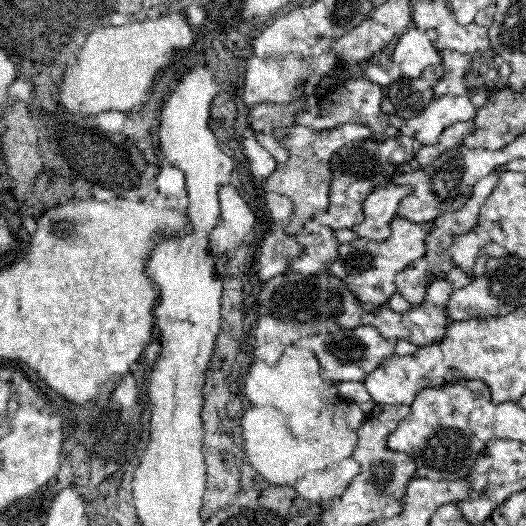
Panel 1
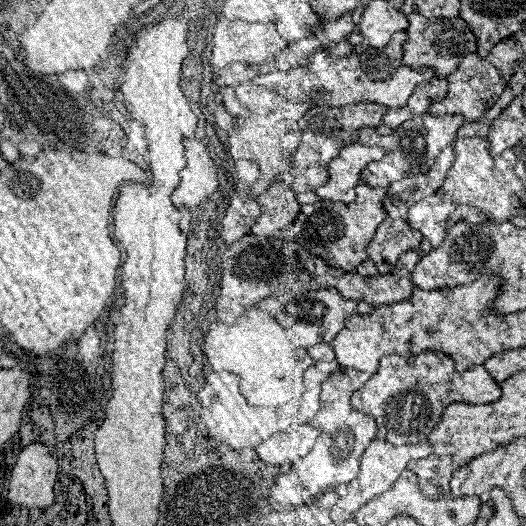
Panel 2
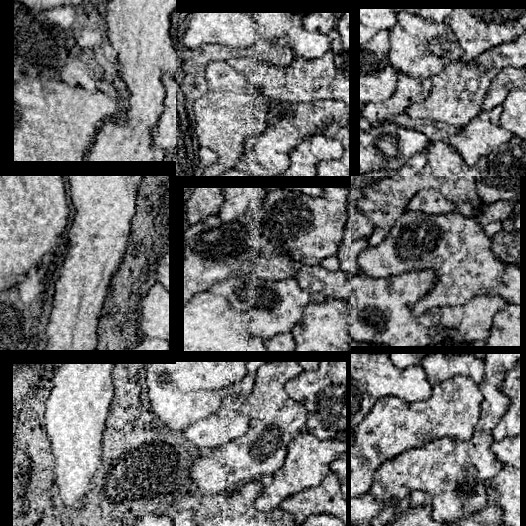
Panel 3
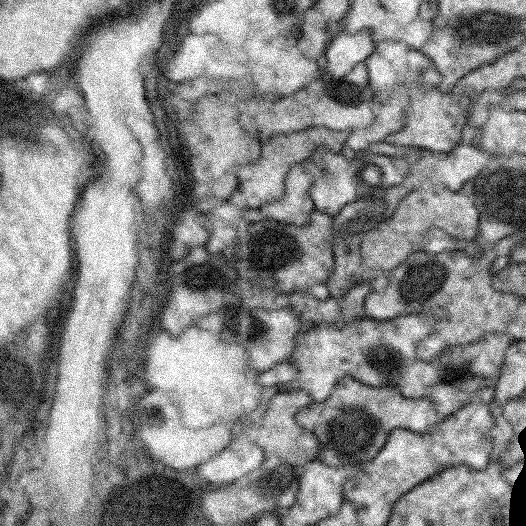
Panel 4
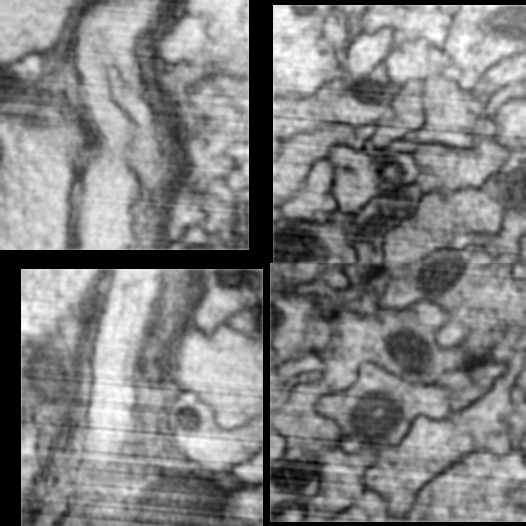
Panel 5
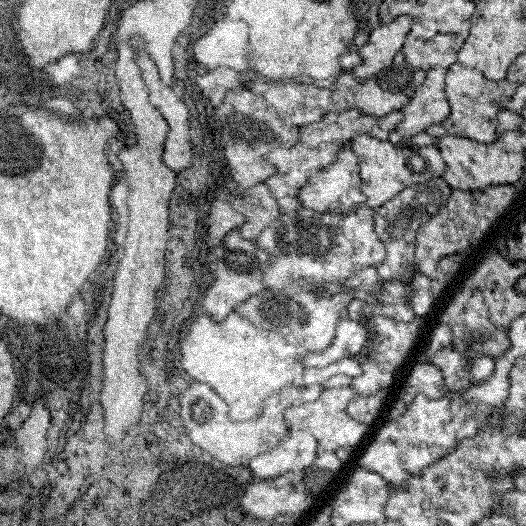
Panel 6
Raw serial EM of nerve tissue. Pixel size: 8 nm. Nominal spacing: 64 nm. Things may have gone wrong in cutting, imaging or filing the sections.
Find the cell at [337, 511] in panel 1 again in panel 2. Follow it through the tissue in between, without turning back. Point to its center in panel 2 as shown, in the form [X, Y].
[336, 459]

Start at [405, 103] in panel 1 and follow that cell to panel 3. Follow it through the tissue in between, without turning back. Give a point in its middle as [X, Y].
[373, 58]

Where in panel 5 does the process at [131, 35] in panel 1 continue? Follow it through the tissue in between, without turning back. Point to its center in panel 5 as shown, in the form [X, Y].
[26, 16]

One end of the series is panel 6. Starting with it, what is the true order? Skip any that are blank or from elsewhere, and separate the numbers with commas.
6, 5, 4, 3, 2, 1

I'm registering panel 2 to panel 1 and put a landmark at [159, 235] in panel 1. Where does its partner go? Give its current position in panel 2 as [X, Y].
[126, 196]

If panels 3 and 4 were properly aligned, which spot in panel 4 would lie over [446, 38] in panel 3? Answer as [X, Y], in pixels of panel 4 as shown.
[425, 65]

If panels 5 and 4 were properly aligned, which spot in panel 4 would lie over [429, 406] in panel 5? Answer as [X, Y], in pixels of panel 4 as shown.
[406, 419]

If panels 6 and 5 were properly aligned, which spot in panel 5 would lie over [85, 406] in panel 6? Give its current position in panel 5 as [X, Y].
[73, 417]

